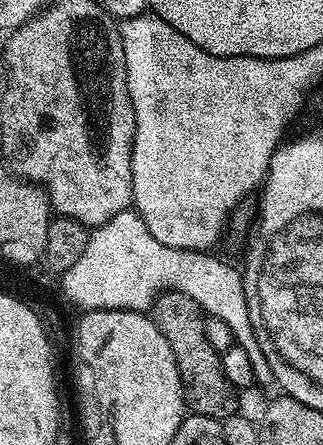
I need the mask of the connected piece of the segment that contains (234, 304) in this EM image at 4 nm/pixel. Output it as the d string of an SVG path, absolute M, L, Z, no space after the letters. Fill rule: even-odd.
M131 209L117 213L117 217L105 221L105 225L94 228L88 234L85 253L81 253L81 258L73 265L75 271L67 275L67 291L71 291L73 301L90 304L95 311L121 309L146 312L156 297L165 291L180 291L193 297L207 315L221 317L225 325L229 325L237 346L249 353L255 383L263 387L275 383L269 361L265 361L265 353L261 353L261 343L253 331L253 321L249 319L243 272L238 266L230 267L215 253L163 245L157 237L153 237L153 233L149 233L142 217Z

